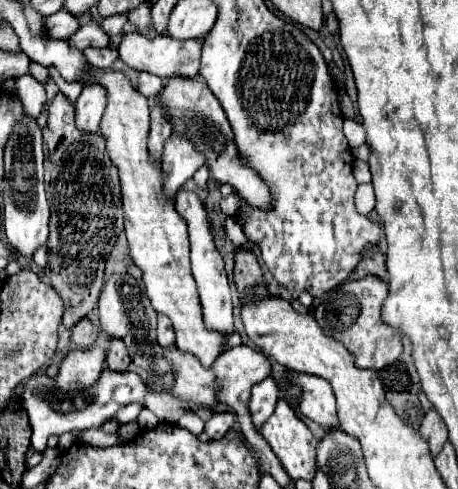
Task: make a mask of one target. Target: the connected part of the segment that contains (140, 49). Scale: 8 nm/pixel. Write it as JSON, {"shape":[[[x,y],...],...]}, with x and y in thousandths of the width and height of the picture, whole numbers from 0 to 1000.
{"shape":[[[273,70],[255,106],[260,119],[286,135],[290,143],[317,143],[330,151],[343,151],[352,160],[400,151],[400,155],[430,155],[434,151],[434,82],[378,82],[365,74],[343,74],[334,82],[308,74],[308,70]]]}

